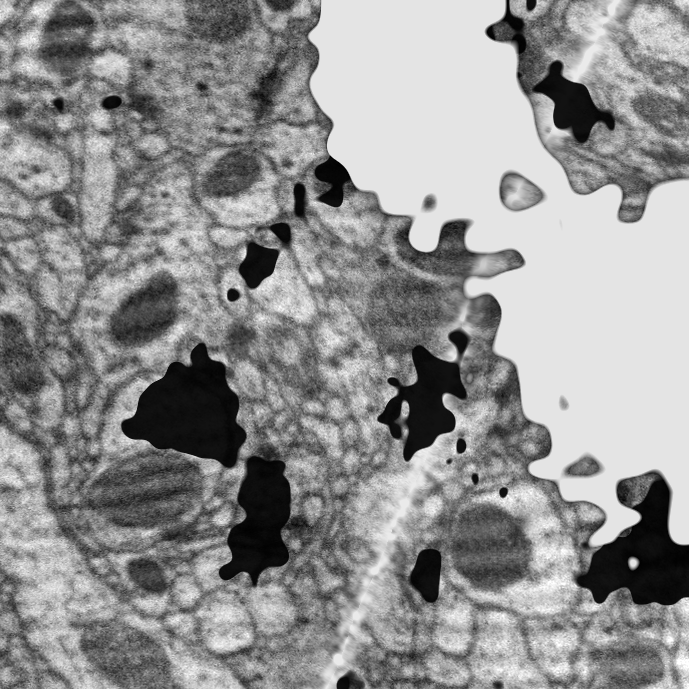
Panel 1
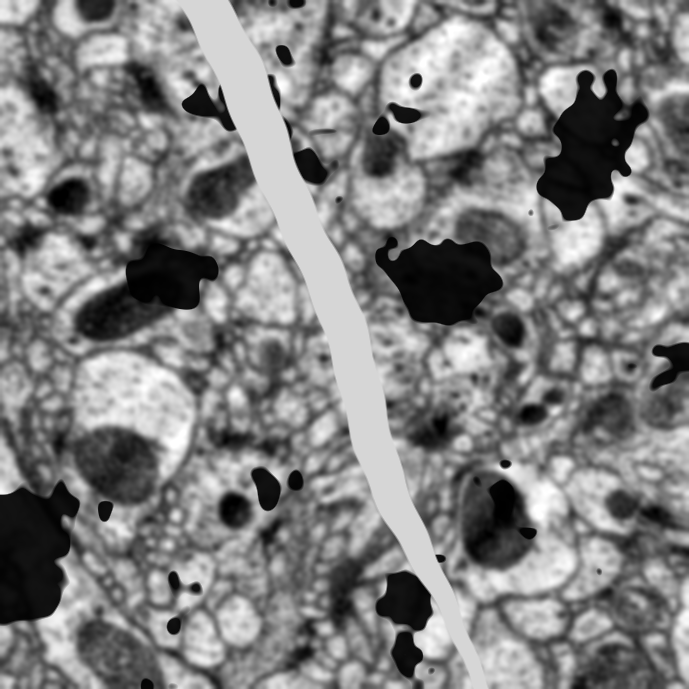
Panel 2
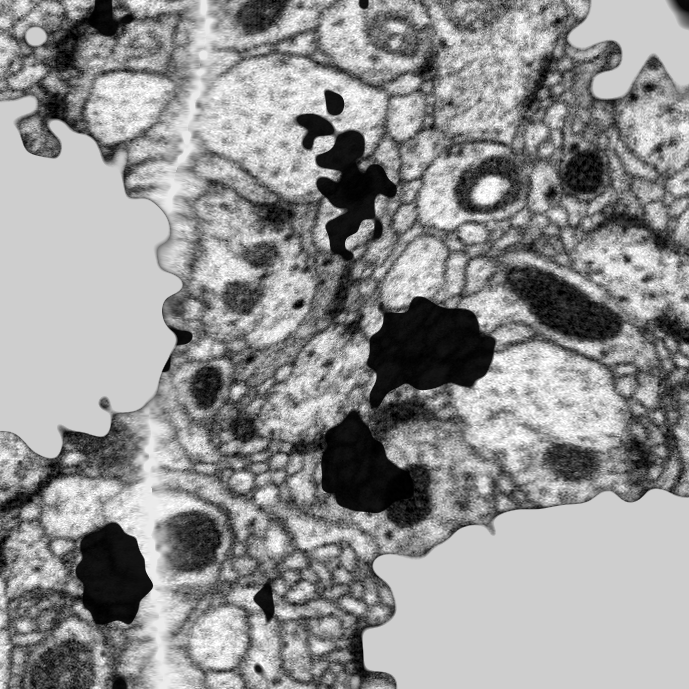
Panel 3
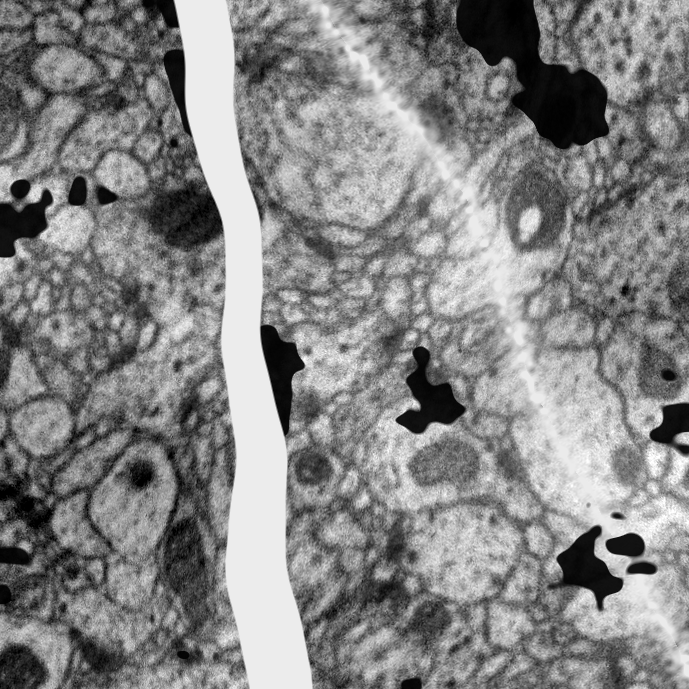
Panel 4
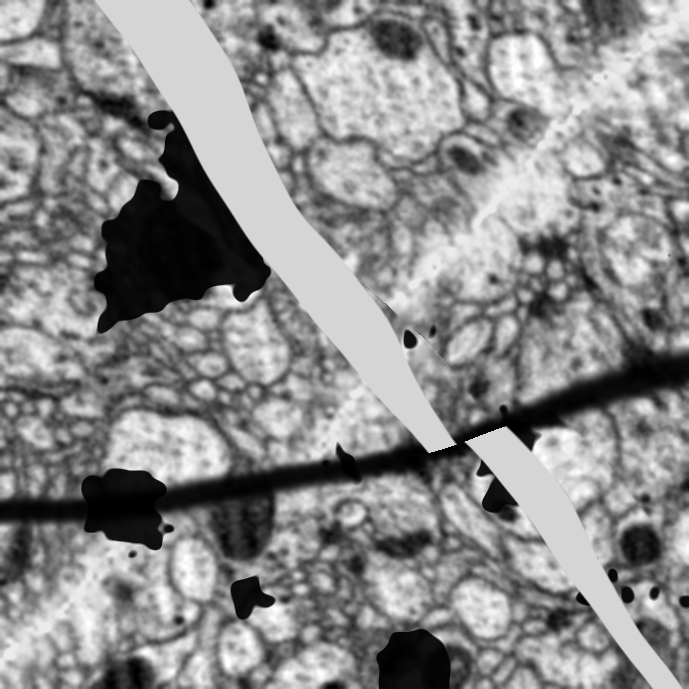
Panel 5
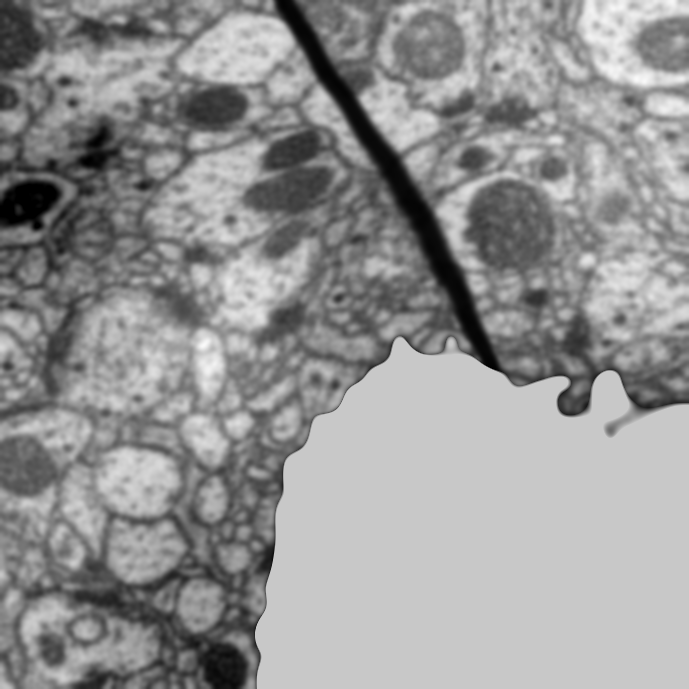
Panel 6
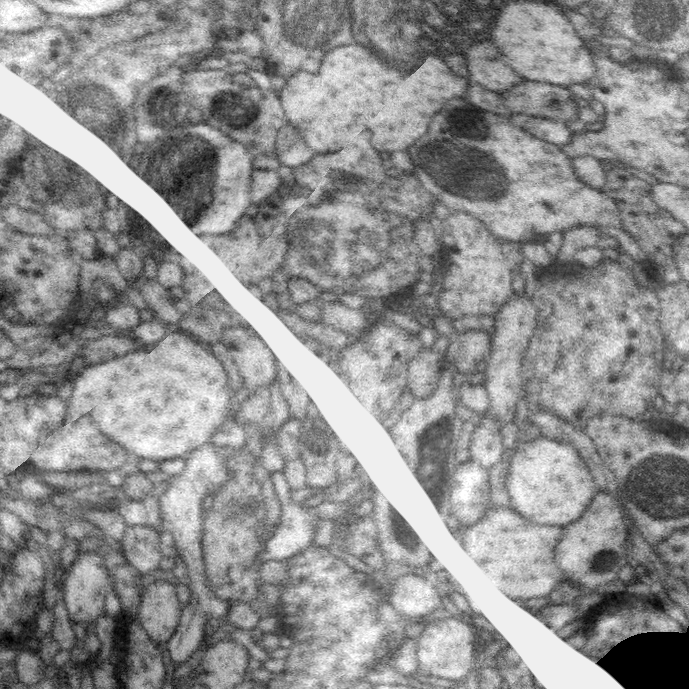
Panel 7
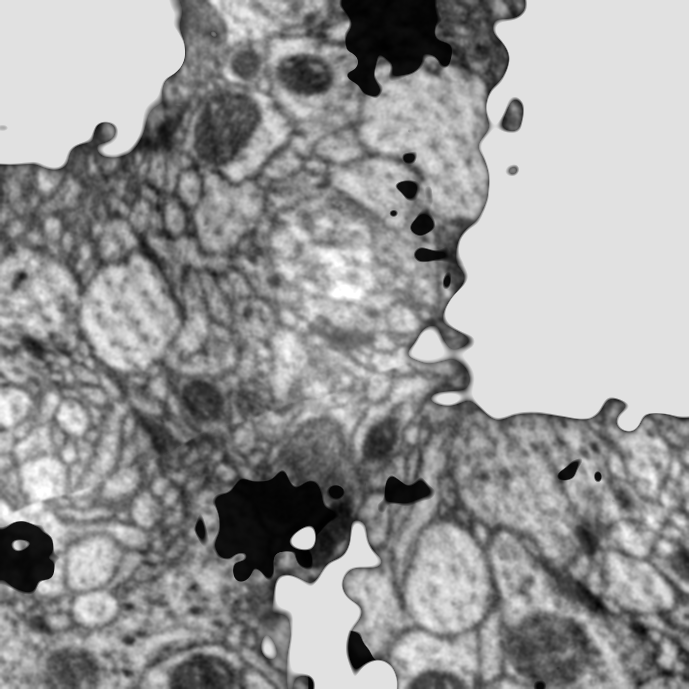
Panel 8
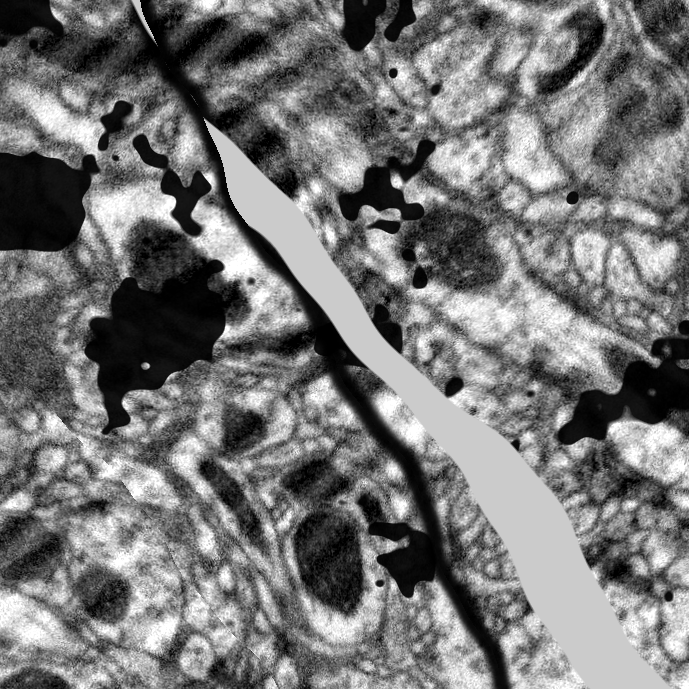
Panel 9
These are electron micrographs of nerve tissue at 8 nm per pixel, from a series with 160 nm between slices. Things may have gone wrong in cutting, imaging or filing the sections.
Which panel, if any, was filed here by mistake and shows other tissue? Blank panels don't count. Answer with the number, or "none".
9

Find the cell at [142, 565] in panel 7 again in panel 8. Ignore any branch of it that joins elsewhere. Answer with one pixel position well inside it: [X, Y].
[73, 417]

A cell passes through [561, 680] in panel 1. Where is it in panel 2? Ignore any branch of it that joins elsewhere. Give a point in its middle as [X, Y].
[545, 619]

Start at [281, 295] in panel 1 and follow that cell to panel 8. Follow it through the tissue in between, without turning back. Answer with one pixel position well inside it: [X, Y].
[224, 214]

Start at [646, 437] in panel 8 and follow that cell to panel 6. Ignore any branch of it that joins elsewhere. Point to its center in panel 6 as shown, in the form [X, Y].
[32, 270]

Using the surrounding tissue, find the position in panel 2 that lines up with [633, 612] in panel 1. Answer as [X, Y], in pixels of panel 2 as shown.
[637, 595]

